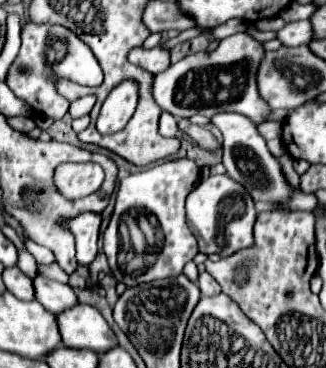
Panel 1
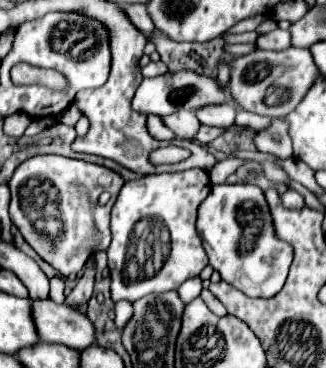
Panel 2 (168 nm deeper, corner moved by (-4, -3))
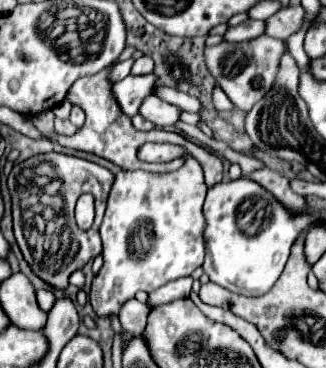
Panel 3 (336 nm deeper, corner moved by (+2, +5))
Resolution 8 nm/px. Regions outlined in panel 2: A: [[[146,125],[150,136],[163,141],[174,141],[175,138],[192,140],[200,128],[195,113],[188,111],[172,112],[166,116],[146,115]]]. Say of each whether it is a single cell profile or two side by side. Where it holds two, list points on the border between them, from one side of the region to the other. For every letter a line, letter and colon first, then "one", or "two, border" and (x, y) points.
A: two, border (160, 116), (161, 121), (176, 137)

